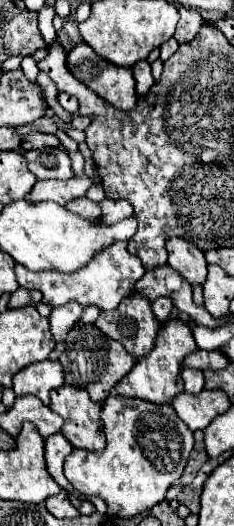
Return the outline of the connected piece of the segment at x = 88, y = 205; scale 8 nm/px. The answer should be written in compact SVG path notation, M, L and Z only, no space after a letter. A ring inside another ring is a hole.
M85 196L77 198L77 200L71 200L65 208L71 210L71 212L75 212L75 214L79 214L79 216L83 216L83 218L87 218L87 220L97 220L101 216L99 204L93 202L93 200L89 200L89 198L85 198Z

